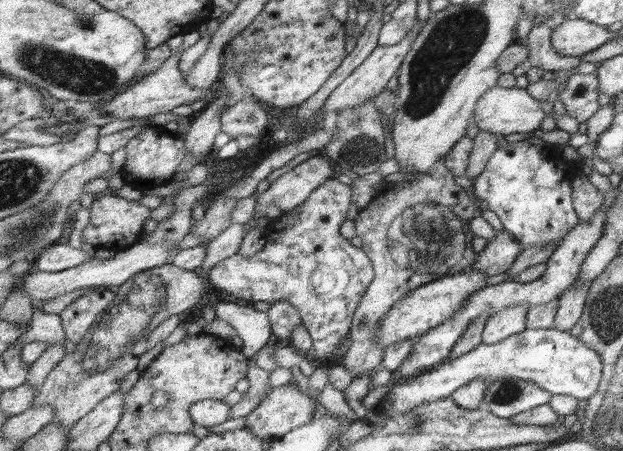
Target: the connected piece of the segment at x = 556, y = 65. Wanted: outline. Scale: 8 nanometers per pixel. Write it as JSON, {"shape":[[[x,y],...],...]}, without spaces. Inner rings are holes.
{"shape":[[[546,21],[533,26],[527,38],[528,58],[527,66],[537,67],[544,71],[563,70],[571,73],[580,64],[579,57],[563,57],[553,49],[550,37],[552,29],[545,24]]]}

